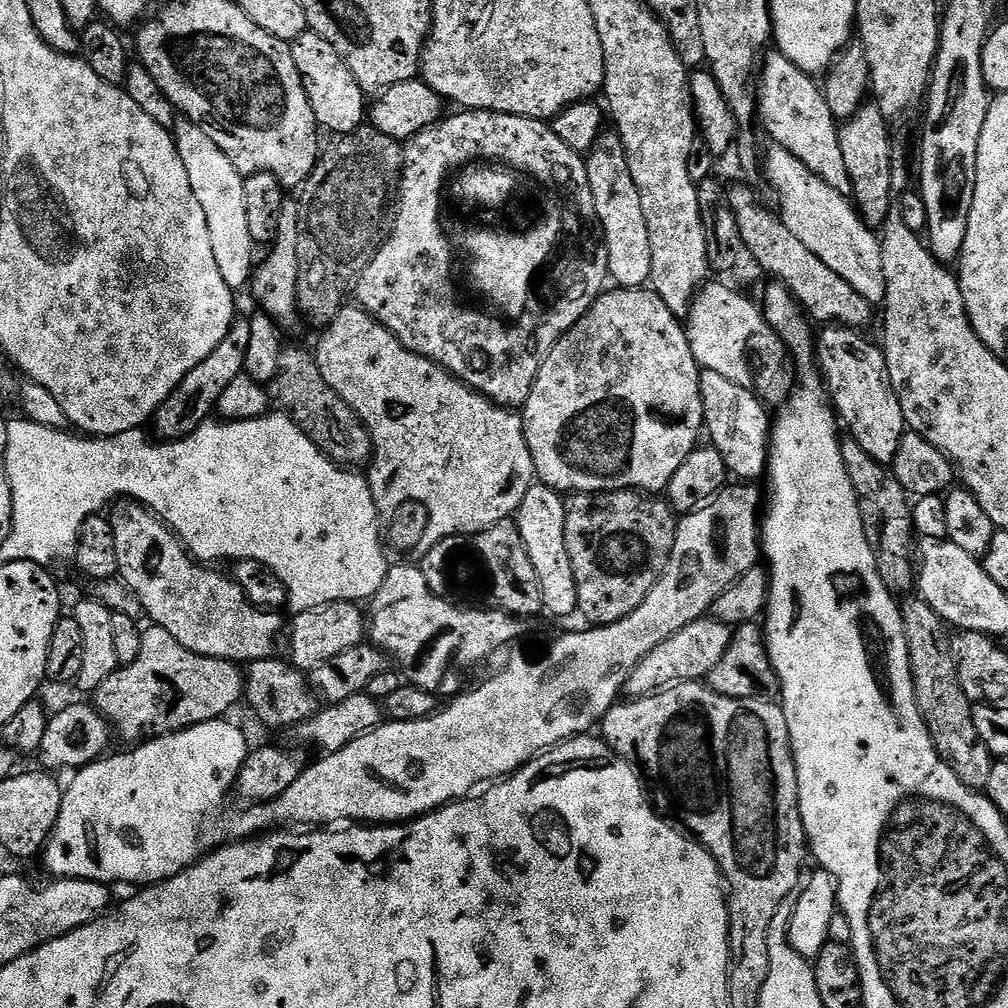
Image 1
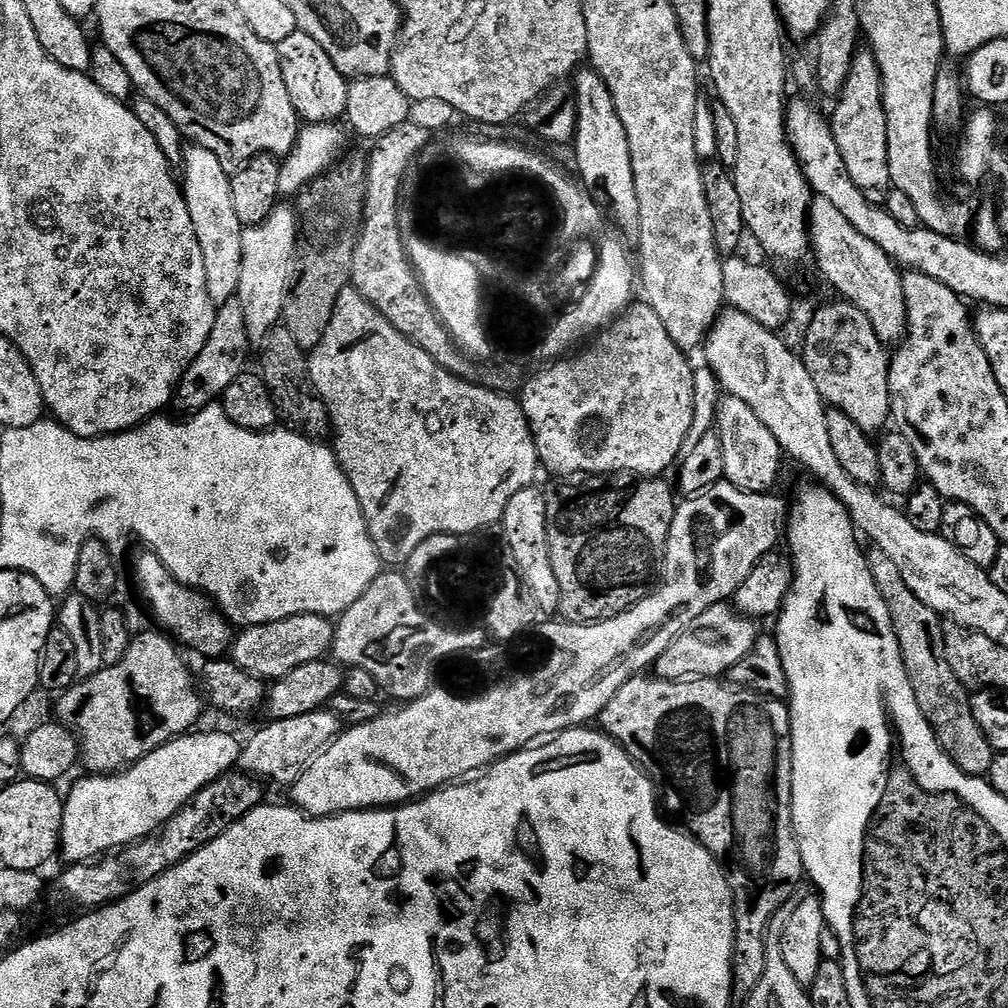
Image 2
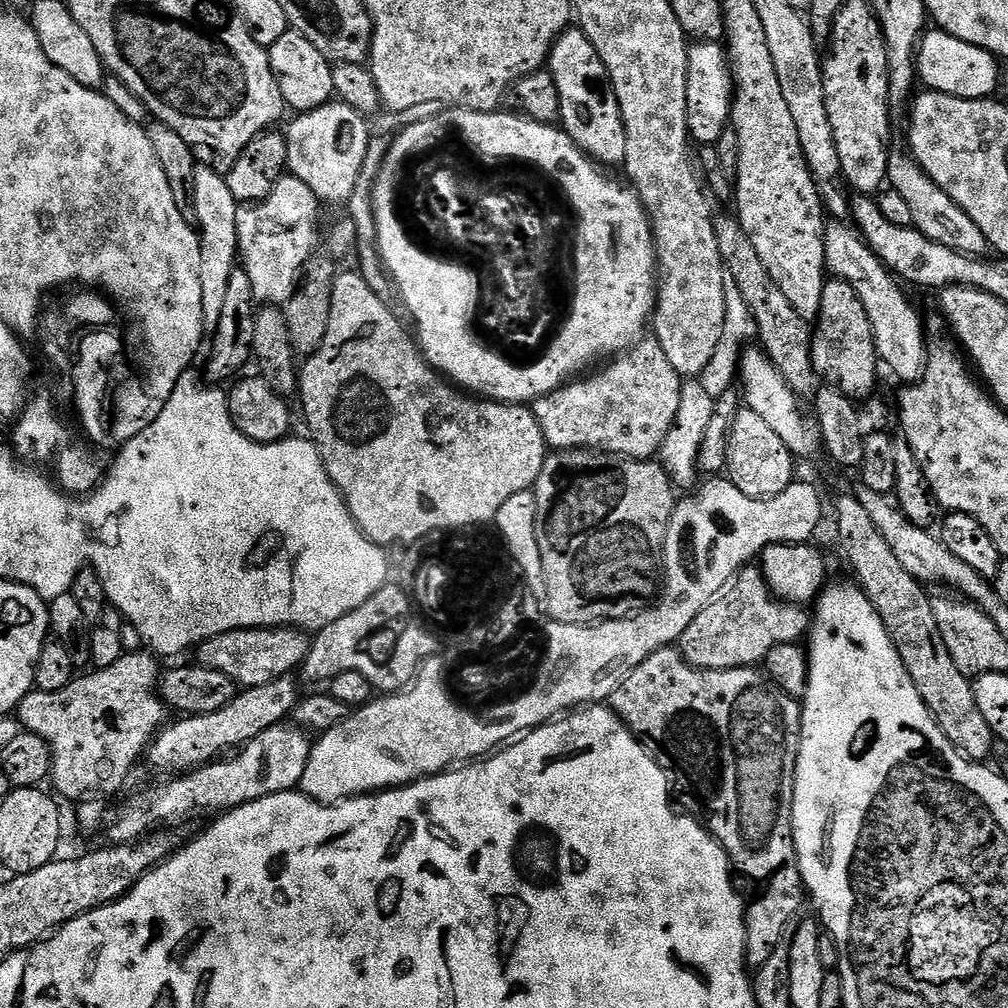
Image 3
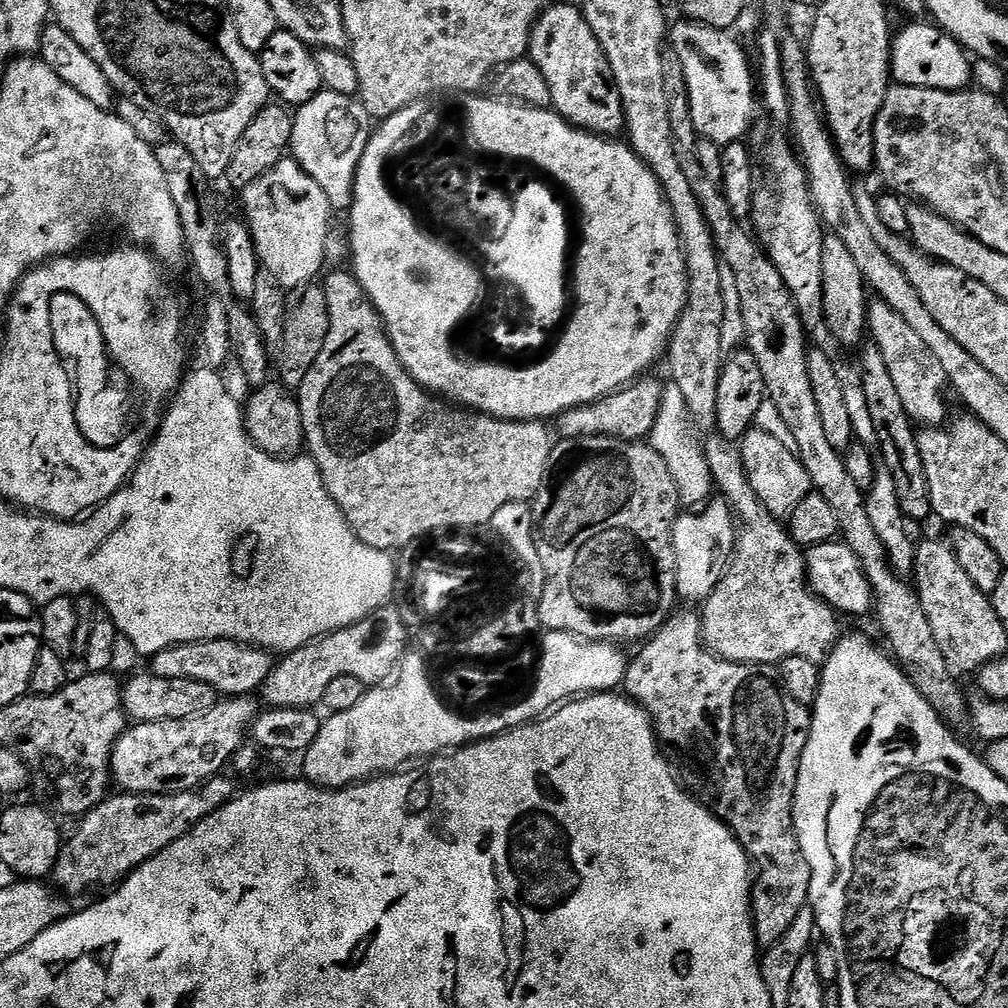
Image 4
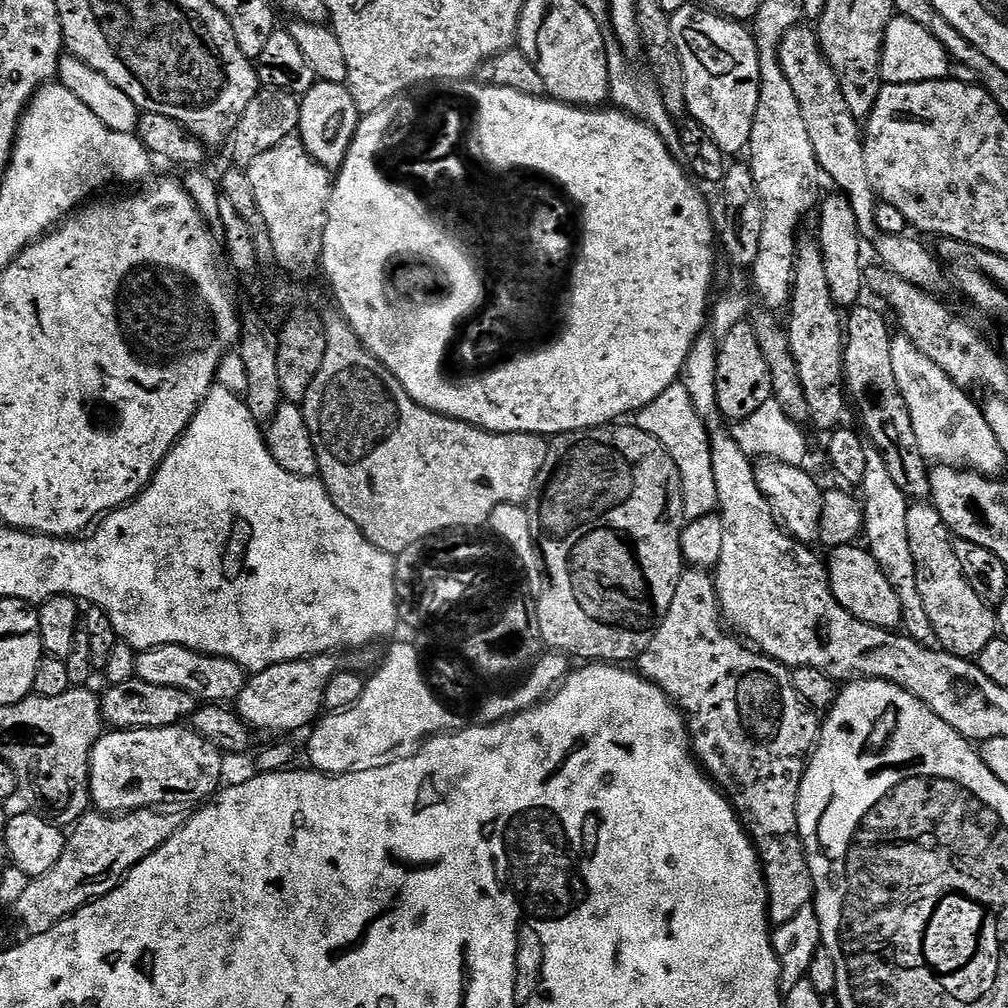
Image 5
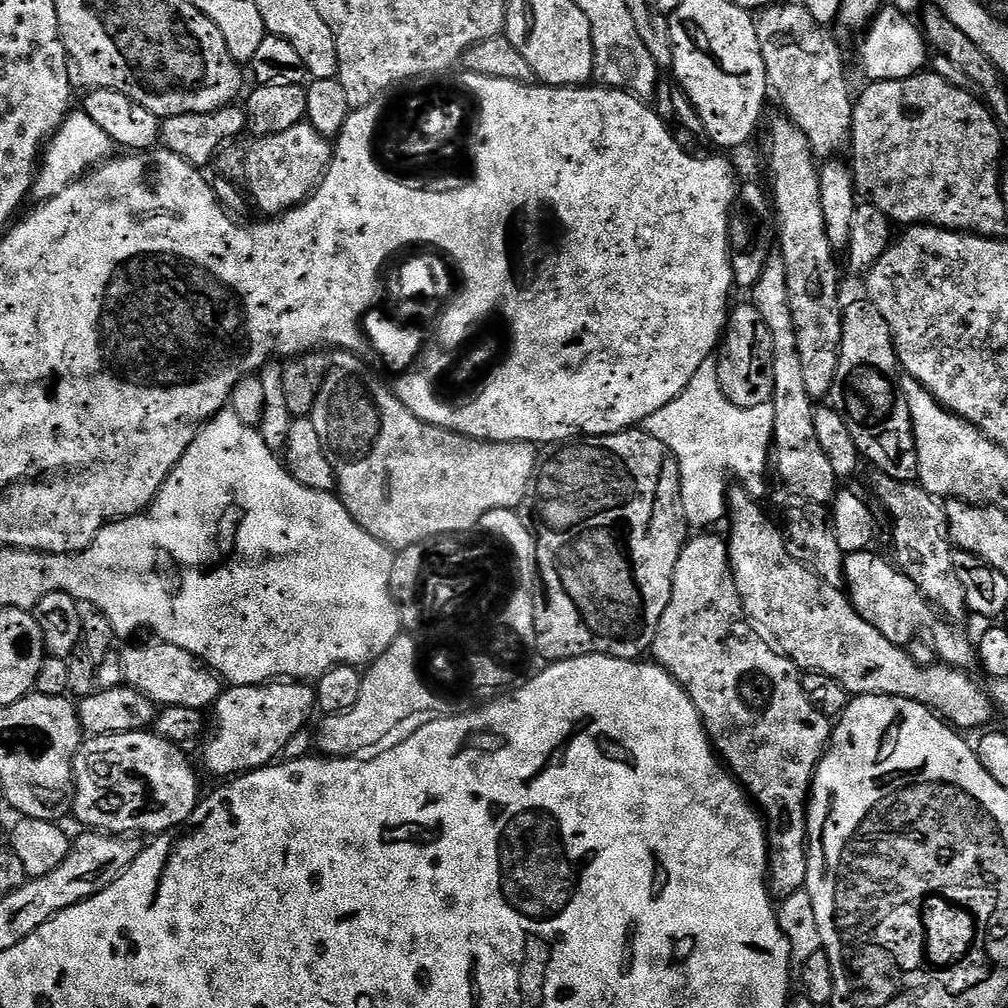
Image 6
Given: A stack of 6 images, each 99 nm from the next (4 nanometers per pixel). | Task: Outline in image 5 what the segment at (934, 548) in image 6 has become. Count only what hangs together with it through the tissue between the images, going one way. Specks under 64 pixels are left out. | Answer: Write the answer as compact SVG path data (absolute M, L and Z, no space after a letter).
M931 502L913 503L906 514L906 534L914 554L914 570L918 570L918 594L922 594L926 615L934 626L934 634L938 634L940 648L964 660L979 657L988 643L997 639L998 616L993 605L978 598L970 582L966 582L962 562L954 554L954 537L942 522L942 514L938 514Z

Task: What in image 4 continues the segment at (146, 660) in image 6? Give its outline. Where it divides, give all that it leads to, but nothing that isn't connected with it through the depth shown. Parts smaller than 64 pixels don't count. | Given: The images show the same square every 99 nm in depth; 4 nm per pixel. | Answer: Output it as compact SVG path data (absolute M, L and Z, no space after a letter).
M199 640L189 644L175 644L151 657L150 670L162 678L194 678L195 681L206 682L214 686L221 697L251 696L259 693L264 687L266 678L270 678L274 667L273 653L266 648L255 648L252 644L239 644L237 640Z

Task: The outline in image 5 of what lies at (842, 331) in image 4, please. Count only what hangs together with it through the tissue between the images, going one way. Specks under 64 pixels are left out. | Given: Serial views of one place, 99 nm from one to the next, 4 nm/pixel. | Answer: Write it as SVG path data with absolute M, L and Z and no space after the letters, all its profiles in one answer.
M842 194L825 195L818 205L820 212L820 236L818 243L824 255L826 282L837 308L851 309L861 303L860 295L866 292L866 264L860 261L865 245L858 230L858 218L854 218L854 206Z

